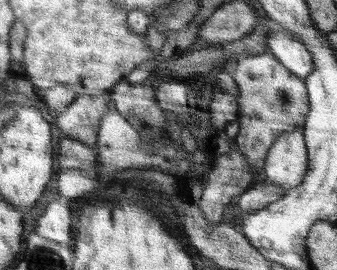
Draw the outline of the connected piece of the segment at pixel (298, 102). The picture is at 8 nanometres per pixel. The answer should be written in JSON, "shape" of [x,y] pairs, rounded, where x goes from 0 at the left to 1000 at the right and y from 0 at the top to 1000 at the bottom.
{"shape":[[[795,189],[703,219],[688,289],[706,330],[700,378],[709,393],[709,493],[694,519],[742,626],[774,663],[789,574],[816,519],[849,485],[902,481],[920,407],[908,307]]]}

